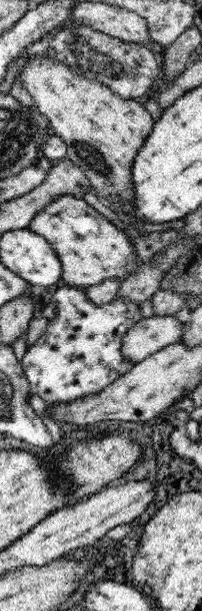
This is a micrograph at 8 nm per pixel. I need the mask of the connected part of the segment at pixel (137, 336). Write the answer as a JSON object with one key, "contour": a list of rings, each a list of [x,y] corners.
{"contour":[[[173,316],[141,318],[121,337],[122,359],[135,365],[166,346],[178,343],[184,325],[183,320]]]}

